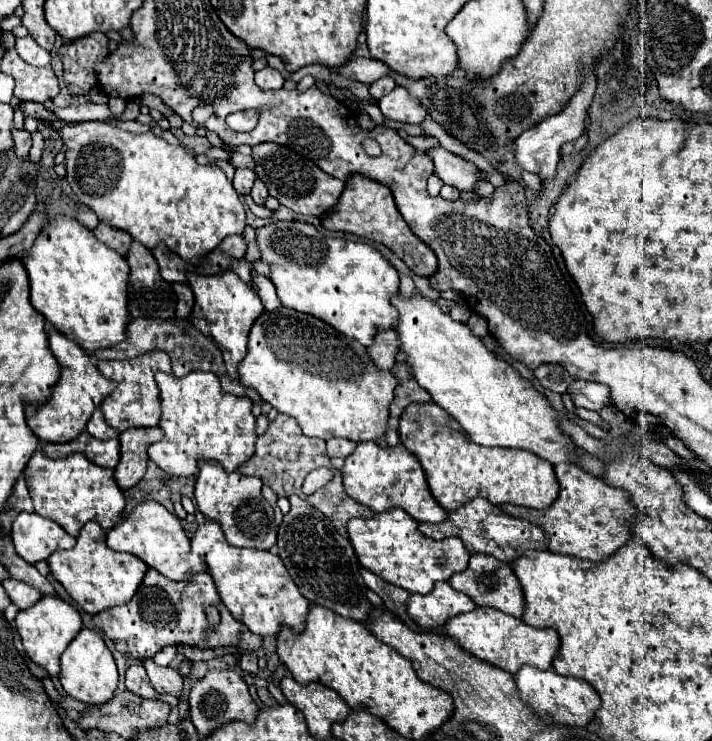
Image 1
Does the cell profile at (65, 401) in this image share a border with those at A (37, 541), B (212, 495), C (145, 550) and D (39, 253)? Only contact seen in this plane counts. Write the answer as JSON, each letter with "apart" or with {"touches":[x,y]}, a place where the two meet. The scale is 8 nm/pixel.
{"A":"apart","B":"apart","C":"apart","D":{"touches":[74,341]}}

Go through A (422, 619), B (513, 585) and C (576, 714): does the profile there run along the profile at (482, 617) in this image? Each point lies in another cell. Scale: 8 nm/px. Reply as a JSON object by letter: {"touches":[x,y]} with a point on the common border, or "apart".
{"A":{"touches":[457,614]},"B":{"touches":[500,610]},"C":{"touches":[531,666]}}

